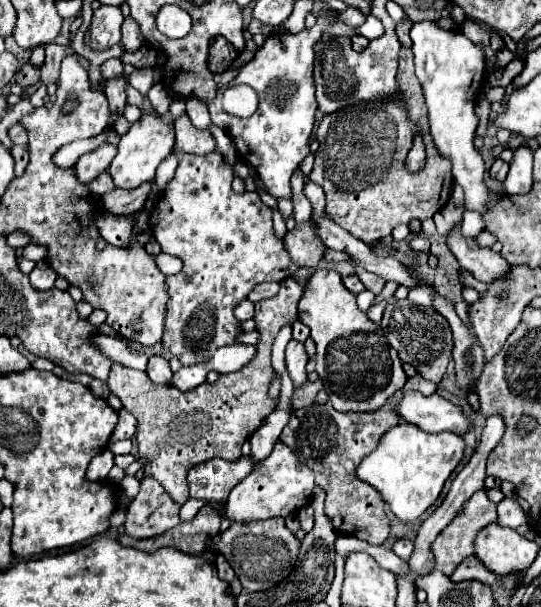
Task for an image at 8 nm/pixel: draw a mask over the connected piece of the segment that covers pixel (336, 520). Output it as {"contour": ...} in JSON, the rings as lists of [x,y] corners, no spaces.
{"contour":[[[331,403],[311,405],[291,413],[279,439],[293,449],[293,453],[313,469],[315,485],[327,493],[325,513],[343,535],[353,535],[371,545],[381,545],[389,535],[389,517],[385,515],[385,501],[369,483],[357,479],[357,467],[365,455],[373,453],[381,435],[399,423],[397,413],[391,409],[379,409],[375,413],[339,413]]]}

